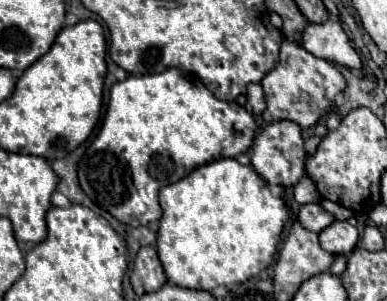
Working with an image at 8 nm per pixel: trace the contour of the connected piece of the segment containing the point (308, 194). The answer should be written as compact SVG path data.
M302 177L302 181L294 187L294 199L296 199L300 205L320 201L320 193L318 193L316 185L310 181L310 177Z

